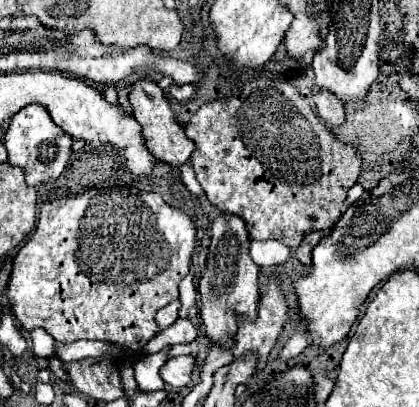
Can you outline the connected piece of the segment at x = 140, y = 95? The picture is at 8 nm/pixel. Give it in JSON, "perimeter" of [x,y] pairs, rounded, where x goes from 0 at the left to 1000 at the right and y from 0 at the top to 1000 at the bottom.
{"perimeter":[[[325,199],[320,204],[320,219],[310,229],[310,258],[320,268],[320,292],[339,307],[339,332],[344,332],[344,356],[348,366],[372,386],[382,391],[391,405],[406,410],[411,430],[420,445],[434,445],[430,435],[430,410],[439,400],[449,400],[458,371],[468,366],[468,356],[458,356],[458,346],[449,346],[449,337],[439,332],[434,312],[415,297],[411,287],[411,273],[406,273],[406,258],[396,248],[396,233],[387,219],[377,219],[377,209],[368,199]]]}

